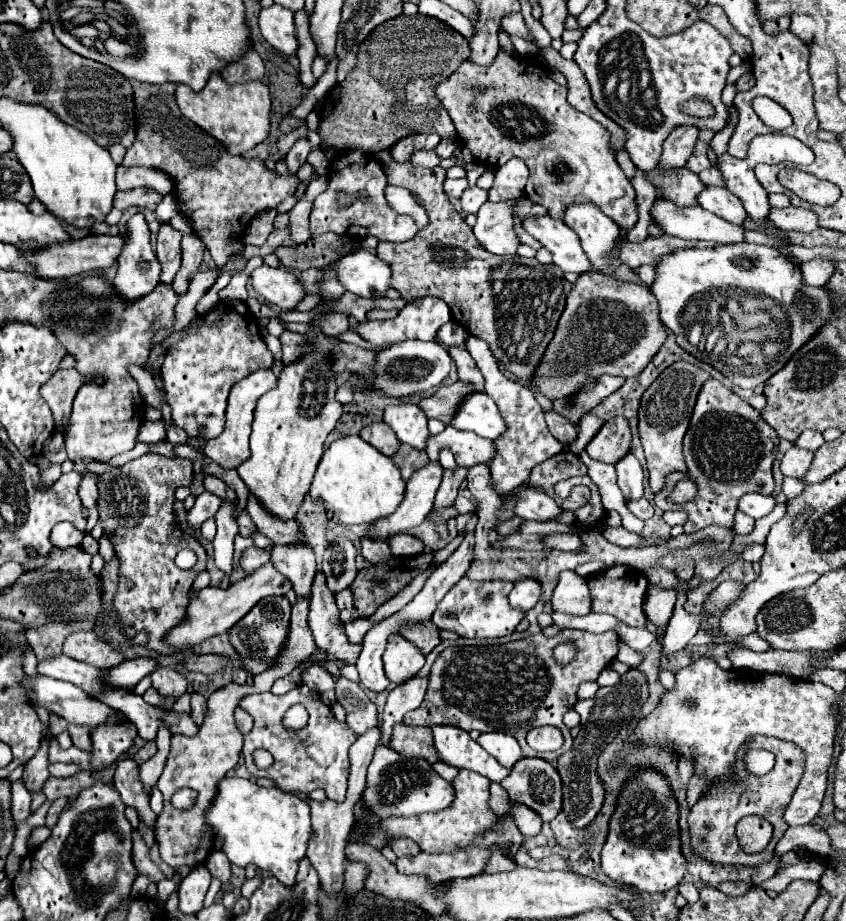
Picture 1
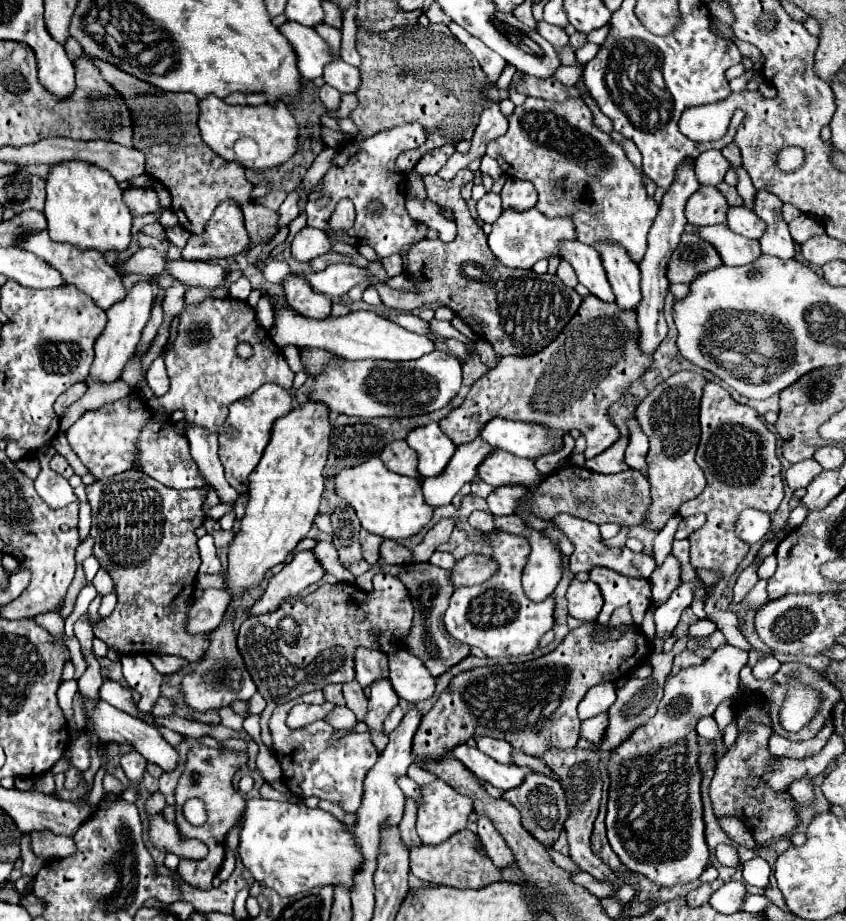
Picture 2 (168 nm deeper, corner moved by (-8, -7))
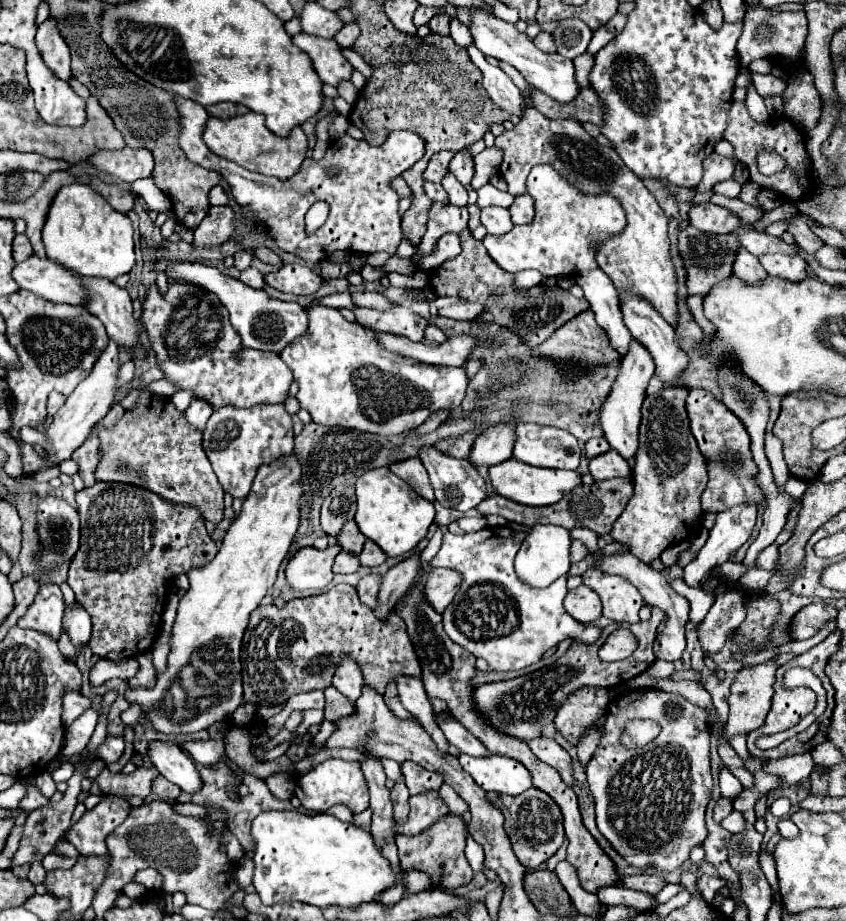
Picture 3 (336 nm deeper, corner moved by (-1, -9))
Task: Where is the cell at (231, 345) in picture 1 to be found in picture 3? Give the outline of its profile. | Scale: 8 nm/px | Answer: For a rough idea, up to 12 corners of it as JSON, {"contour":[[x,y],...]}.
{"contour":[[185,281],[147,289],[165,379],[195,397],[285,403],[293,373],[241,347],[229,311]]}

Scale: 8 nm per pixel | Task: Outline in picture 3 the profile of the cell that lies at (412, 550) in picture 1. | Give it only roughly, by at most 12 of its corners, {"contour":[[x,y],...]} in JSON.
{"contour":[[367,539],[359,559],[361,565],[381,565],[385,553]]}

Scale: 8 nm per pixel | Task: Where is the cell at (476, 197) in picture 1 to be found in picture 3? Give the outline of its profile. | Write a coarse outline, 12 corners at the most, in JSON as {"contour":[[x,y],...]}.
{"contour":[[487,207],[481,223],[489,235],[505,235],[513,229],[507,209]]}

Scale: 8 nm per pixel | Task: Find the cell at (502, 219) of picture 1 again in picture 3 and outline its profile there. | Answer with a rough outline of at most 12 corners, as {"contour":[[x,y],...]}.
{"contour":[[549,165],[526,188],[531,225],[483,239],[509,273],[577,277],[627,225],[607,193]]}

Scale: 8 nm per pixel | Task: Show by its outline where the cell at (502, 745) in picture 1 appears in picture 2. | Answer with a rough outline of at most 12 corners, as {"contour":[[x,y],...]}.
{"contour":[[474,737],[478,749],[510,765],[514,747],[492,737]]}

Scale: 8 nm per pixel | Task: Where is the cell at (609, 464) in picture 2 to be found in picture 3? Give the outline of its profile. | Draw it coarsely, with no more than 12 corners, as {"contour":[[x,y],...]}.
{"contour":[[615,449],[591,459],[595,481],[631,477],[629,463]]}

